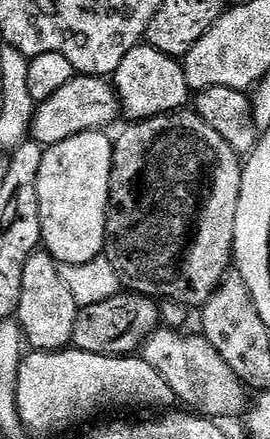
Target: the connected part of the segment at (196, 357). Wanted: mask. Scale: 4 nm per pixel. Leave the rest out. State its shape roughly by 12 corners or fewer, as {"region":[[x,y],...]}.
{"region":[[159,327],[139,356],[206,419],[242,416],[250,394],[203,335]]}

